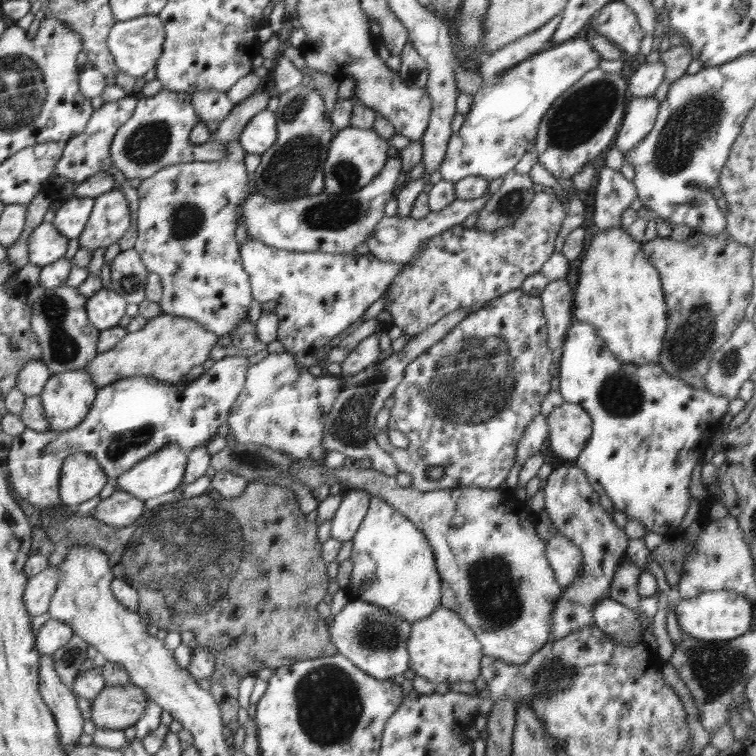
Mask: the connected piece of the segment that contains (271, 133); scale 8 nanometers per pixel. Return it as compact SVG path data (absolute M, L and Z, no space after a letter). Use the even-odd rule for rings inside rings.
M264 110L247 122L239 136L246 153L264 154L277 139L277 118L272 111Z

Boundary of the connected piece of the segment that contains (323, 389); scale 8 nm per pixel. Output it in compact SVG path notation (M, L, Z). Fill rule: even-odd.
M292 353L269 354L248 367L244 387L229 409L224 431L232 433L241 444L256 444L288 453L302 462L320 462L328 451L322 444L326 415L343 384L334 375L318 376L300 368Z

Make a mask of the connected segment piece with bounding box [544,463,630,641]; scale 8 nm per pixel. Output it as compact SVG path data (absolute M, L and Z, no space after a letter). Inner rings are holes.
M573 463L553 469L544 482L544 510L558 533L571 540L583 554L583 565L576 580L567 588L554 605L550 641L560 640L569 632L594 625L593 606L609 597L610 585L619 562L626 554L629 539L618 528L611 514L600 505L599 494L592 488L581 468Z

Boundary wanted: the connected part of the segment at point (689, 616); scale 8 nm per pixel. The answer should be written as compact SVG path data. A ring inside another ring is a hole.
M732 590L708 591L696 598L680 599L676 605L676 620L681 632L698 640L732 640L751 630L752 605L741 594Z

